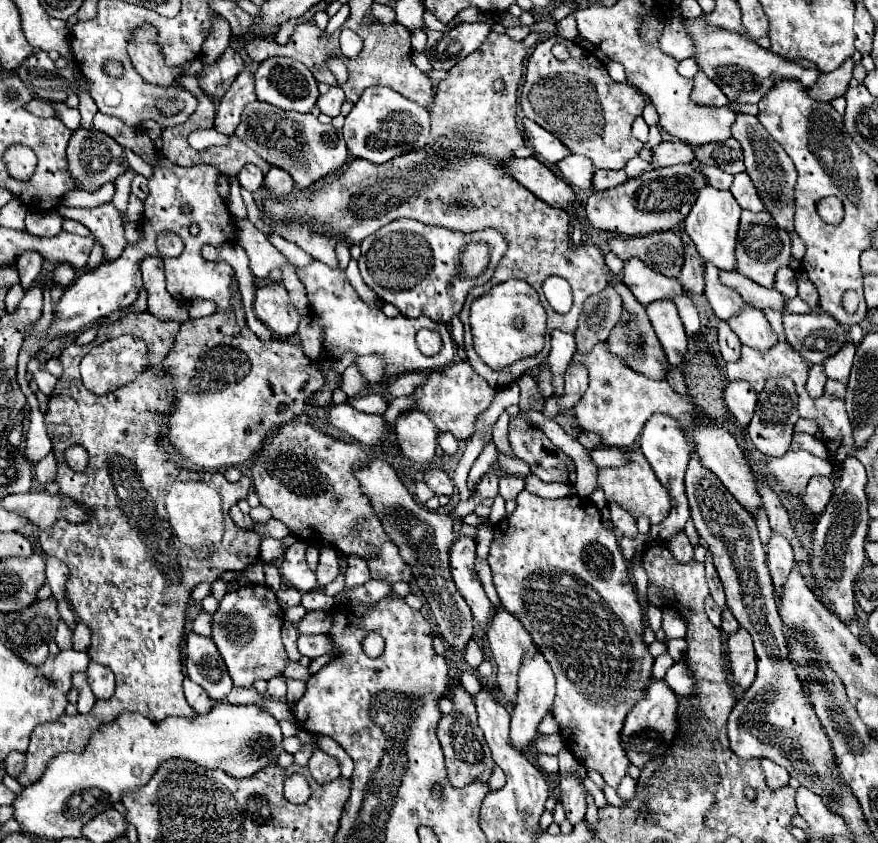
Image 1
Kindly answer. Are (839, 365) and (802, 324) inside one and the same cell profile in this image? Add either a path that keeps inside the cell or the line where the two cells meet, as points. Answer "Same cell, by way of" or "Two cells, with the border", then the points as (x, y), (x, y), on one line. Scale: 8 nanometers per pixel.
Two cells, with the border (823, 364), (831, 355), (838, 353), (839, 349), (849, 341)

